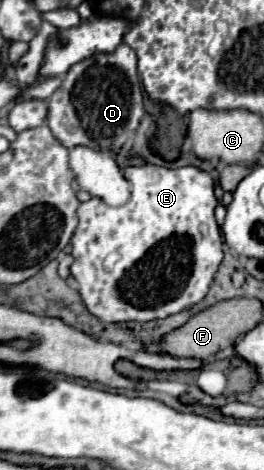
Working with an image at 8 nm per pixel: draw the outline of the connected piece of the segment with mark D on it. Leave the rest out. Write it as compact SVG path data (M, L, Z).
M122 43L114 53L92 55L70 67L62 85L48 99L46 125L54 139L58 139L66 149L82 145L100 151L118 151L144 117L142 101L144 95L136 73L136 53Z

